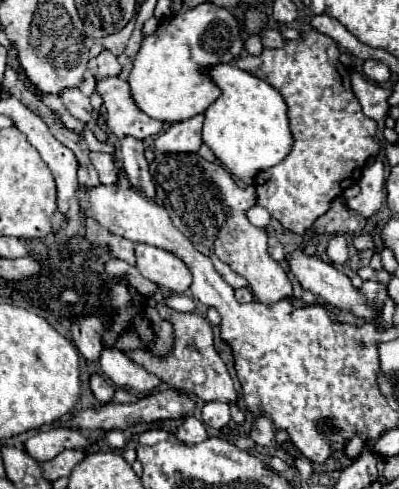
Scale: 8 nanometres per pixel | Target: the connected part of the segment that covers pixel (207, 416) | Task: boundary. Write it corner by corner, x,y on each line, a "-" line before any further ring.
207,402
201,410
201,416
209,428
217,428
217,430
231,420
229,406
225,402

